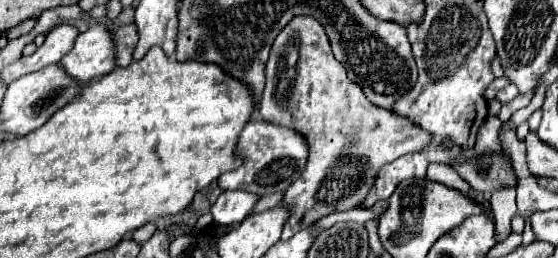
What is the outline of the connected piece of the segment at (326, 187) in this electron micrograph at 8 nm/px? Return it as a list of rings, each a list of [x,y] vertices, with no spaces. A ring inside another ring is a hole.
[[[295,16],[289,22],[289,26],[283,28],[283,32],[277,36],[271,48],[265,76],[267,84],[263,90],[259,110],[261,120],[299,132],[309,146],[307,166],[303,174],[285,190],[281,202],[281,206],[289,210],[289,218],[283,226],[281,240],[289,240],[295,232],[311,226],[313,222],[317,222],[323,216],[329,216],[331,212],[355,208],[371,190],[381,166],[397,160],[403,154],[419,152],[423,150],[423,146],[431,142],[431,136],[419,126],[411,124],[407,118],[395,116],[393,112],[379,108],[365,98],[363,90],[355,82],[351,82],[345,68],[335,60],[323,26],[311,16]]]

